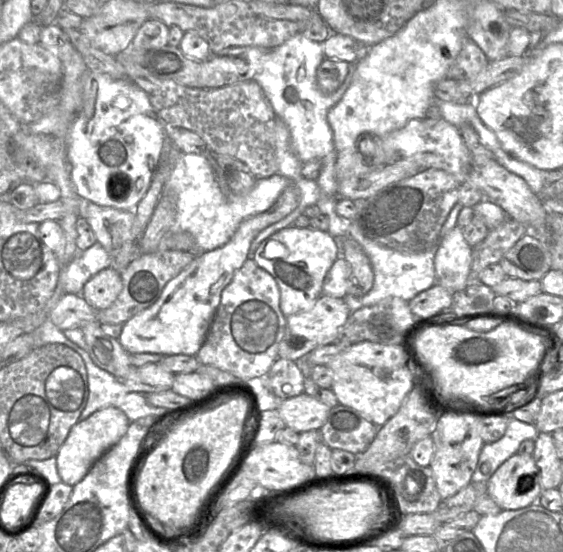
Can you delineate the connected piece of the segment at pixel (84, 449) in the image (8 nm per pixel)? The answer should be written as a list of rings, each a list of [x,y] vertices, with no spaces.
[[[113,406],[100,409],[84,421],[77,422],[56,455],[57,471],[62,482],[70,486],[80,482],[91,466],[124,436],[129,424],[126,414]]]

